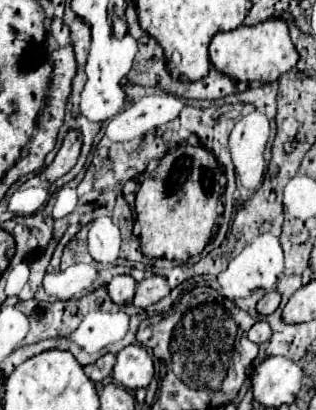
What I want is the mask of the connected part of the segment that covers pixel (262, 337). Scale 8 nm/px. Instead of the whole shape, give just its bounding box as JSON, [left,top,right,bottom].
[248,319,272,345]

